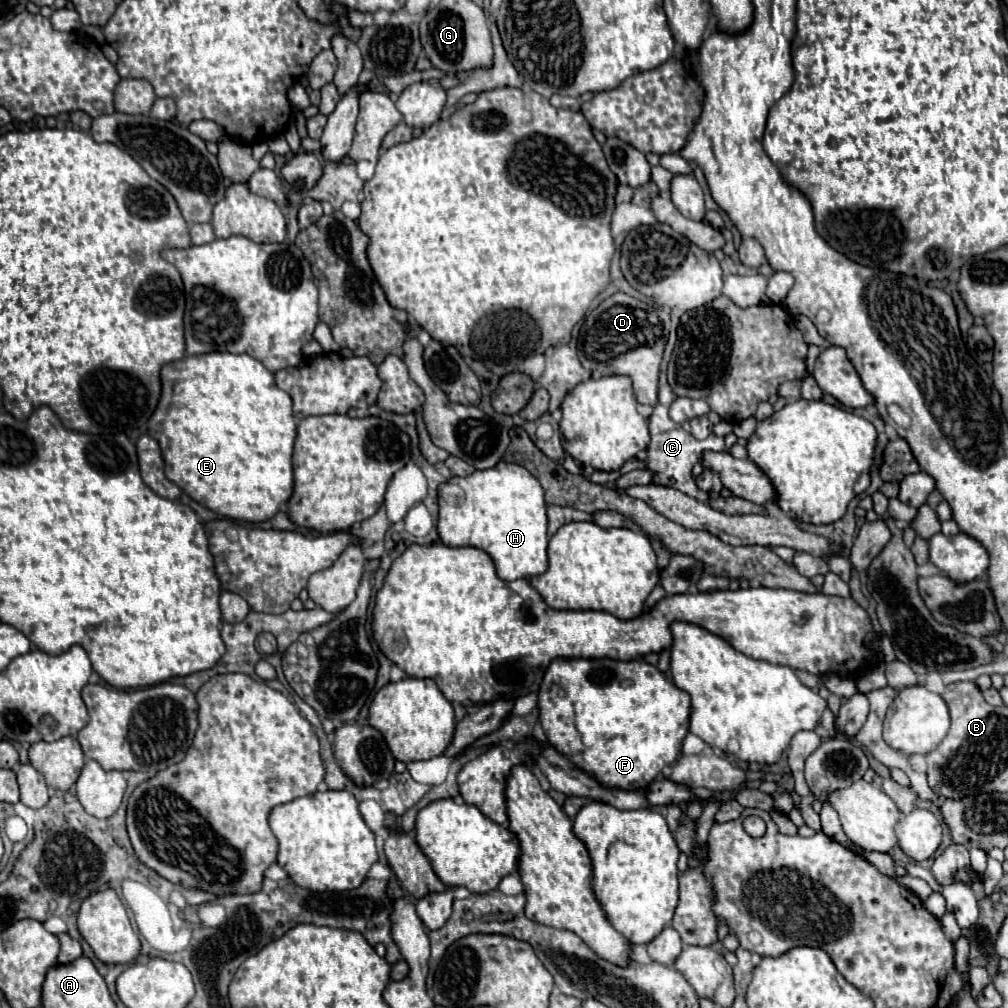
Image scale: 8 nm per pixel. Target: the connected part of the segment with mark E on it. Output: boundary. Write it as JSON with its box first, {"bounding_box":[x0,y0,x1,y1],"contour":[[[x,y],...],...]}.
{"bounding_box":[149,352,297,522],"contour":[[[211,352],[211,354],[199,354],[199,356],[187,356],[181,358],[177,362],[169,362],[163,366],[161,370],[161,382],[163,382],[163,392],[157,404],[157,410],[153,412],[153,416],[149,418],[149,434],[159,442],[161,452],[163,452],[163,460],[165,460],[165,474],[169,476],[171,482],[175,482],[187,496],[191,496],[195,502],[207,506],[209,510],[239,520],[239,522],[267,522],[271,520],[279,508],[289,502],[291,494],[293,494],[293,466],[291,466],[291,458],[293,458],[293,442],[297,436],[297,424],[293,418],[293,404],[287,392],[283,392],[281,388],[277,388],[275,384],[275,376],[255,358],[247,356],[247,354],[229,354],[229,352]]]}

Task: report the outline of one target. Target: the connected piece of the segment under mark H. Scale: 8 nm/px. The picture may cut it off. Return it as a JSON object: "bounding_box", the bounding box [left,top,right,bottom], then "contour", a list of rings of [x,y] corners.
{"bounding_box":[436,462,549,580],"contour":[[[499,462],[493,468],[487,470],[475,470],[471,476],[453,476],[447,482],[454,484],[464,492],[464,502],[460,504],[450,504],[439,496],[438,488],[438,520],[436,523],[437,532],[441,542],[445,546],[475,546],[485,550],[497,568],[497,574],[501,580],[519,580],[519,578],[529,578],[543,574],[549,568],[549,558],[547,558],[547,504],[545,504],[545,492],[539,484],[539,480],[519,464],[507,464]]]}

